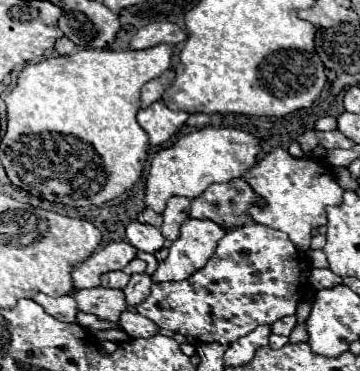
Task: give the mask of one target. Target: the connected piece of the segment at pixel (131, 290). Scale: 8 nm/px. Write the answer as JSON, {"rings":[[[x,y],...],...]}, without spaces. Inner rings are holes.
{"rings":[[[133,274],[129,284],[123,288],[123,294],[125,294],[125,304],[129,308],[135,308],[137,304],[141,304],[147,296],[149,296],[149,290],[151,290],[151,276],[147,274]]]}

